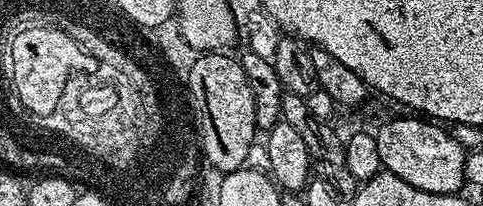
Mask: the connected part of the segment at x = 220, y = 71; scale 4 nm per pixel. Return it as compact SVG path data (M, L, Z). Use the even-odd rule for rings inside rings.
M226 52L199 53L188 71L188 91L192 97L198 94L196 130L200 135L200 150L205 161L207 158L221 172L237 170L245 163L242 161L249 156L258 130L252 84L248 84L248 76L244 76L241 61L228 55Z

